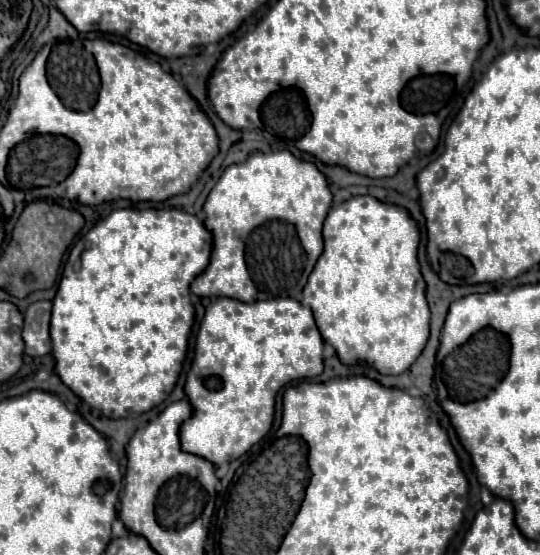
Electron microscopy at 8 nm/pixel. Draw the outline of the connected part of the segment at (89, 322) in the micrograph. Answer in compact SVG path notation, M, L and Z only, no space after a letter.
M178 207L172 209L116 209L112 211L102 223L92 227L84 237L84 245L76 245L70 251L70 257L64 265L62 281L58 285L58 293L54 297L54 307L52 307L52 325L50 325L50 337L52 337L52 355L56 359L56 373L60 379L88 405L100 409L104 417L110 419L120 419L128 417L132 413L144 413L150 411L152 407L160 405L174 389L178 375L182 371L182 363L188 351L188 337L194 325L194 305L190 303L190 283L194 281L196 275L200 275L208 263L210 263L210 253L212 253L212 233L206 229L204 221L200 221L196 215L190 215Z

